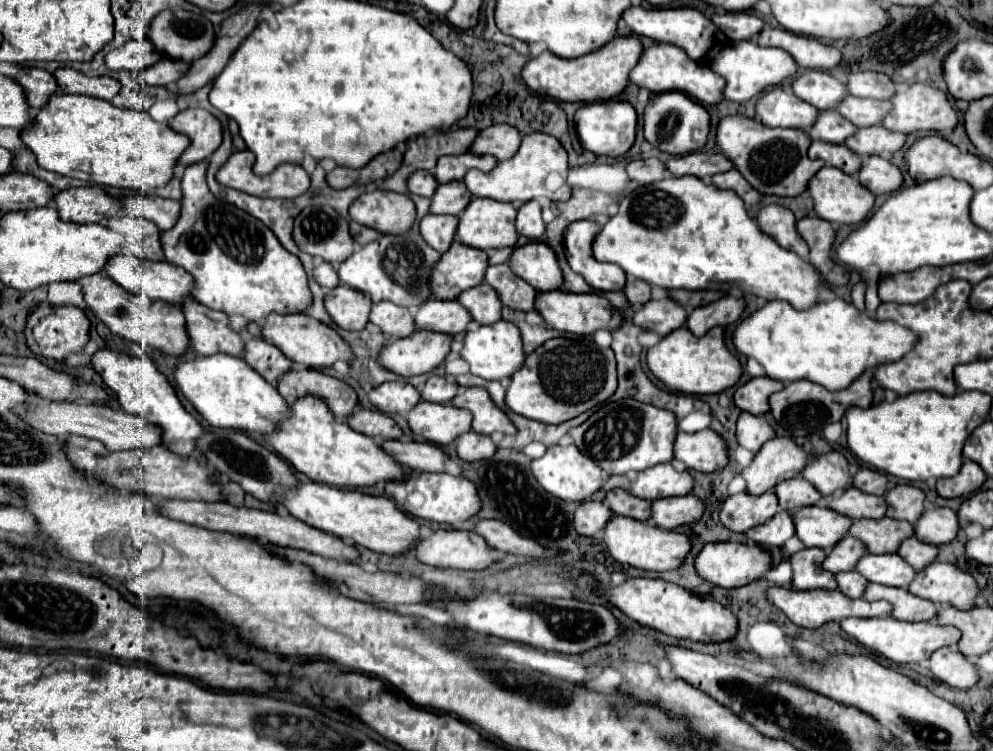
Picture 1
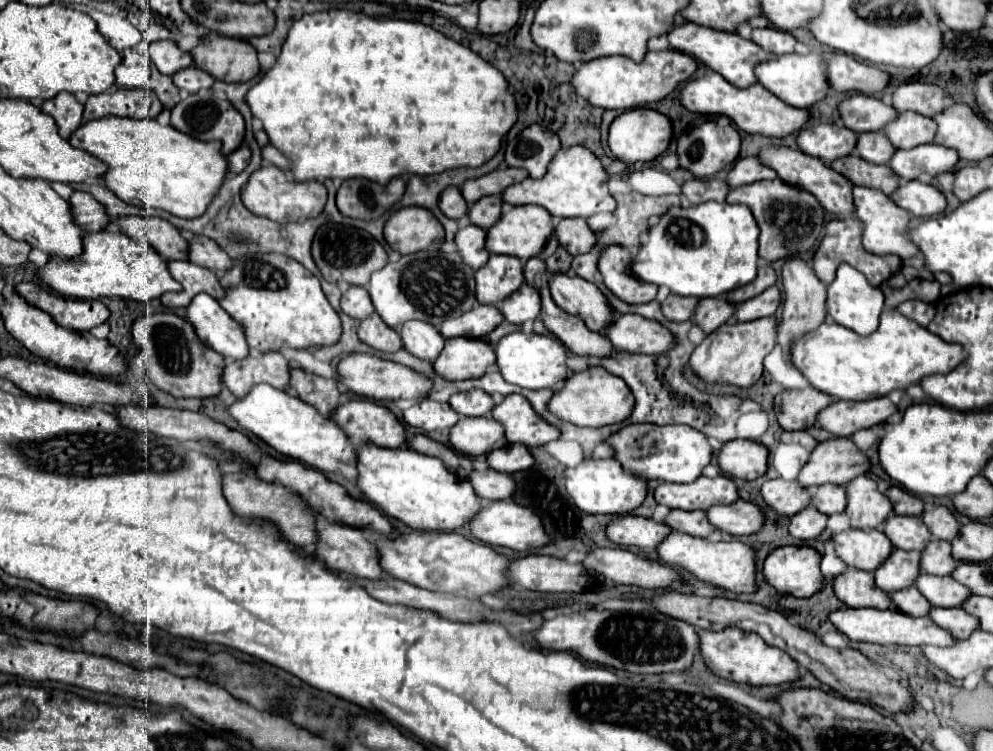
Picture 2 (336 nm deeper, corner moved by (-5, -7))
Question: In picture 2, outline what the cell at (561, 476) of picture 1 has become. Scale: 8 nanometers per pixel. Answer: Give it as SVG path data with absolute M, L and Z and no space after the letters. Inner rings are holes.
M614 458L584 460L574 468L566 468L562 478L574 504L588 514L626 514L638 508L646 496L646 484L642 484L636 476L626 474Z

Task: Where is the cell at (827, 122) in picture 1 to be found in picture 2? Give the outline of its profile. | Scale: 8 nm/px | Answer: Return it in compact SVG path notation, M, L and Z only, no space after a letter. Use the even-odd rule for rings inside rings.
M880 130L858 134L856 150L864 160L874 162L874 164L886 164L890 160L890 156L894 154L894 146Z

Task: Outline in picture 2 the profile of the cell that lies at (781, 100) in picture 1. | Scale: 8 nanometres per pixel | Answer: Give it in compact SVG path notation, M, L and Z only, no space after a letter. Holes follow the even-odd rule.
M836 124L806 126L798 134L798 148L808 156L816 156L830 164L840 156L848 156L856 146L856 132Z

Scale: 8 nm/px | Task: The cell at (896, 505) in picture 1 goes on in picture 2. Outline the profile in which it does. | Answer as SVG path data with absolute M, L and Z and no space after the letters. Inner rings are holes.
M946 506L926 508L922 512L922 522L928 526L930 534L938 540L952 540L960 528L960 524Z

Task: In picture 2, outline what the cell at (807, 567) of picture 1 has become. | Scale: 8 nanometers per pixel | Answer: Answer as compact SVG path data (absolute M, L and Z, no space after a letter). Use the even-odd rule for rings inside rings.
M848 568L832 580L834 594L850 608L890 608L888 594L874 586L870 572Z

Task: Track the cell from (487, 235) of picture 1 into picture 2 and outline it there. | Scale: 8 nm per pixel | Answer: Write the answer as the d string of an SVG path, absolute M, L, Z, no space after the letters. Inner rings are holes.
M514 206L504 210L498 222L486 232L486 250L492 254L506 254L528 260L540 254L552 234L552 220L550 214L540 206Z

